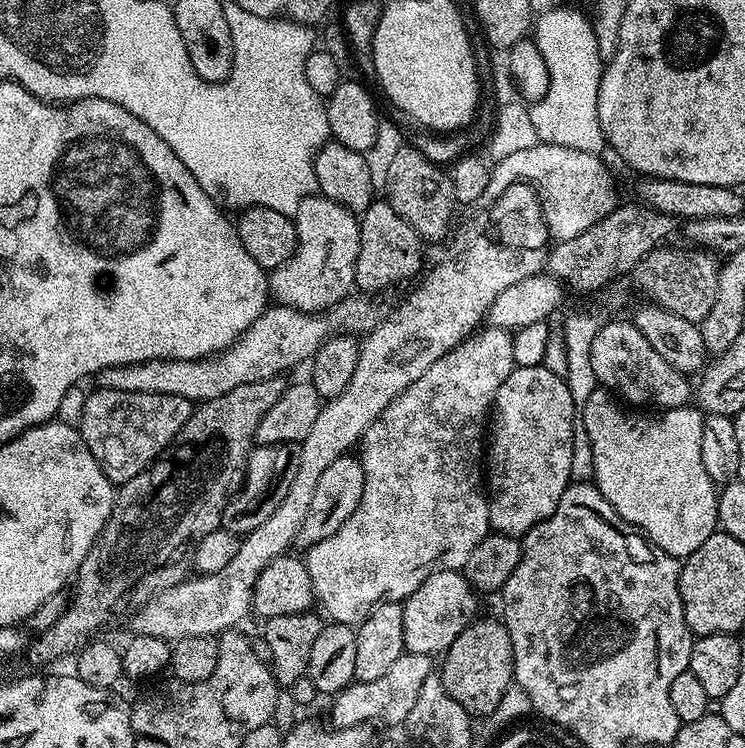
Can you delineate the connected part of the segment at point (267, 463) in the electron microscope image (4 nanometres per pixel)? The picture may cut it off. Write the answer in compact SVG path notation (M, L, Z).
M261 444L253 447L248 456L244 484L225 506L221 525L241 538L258 530L258 526L262 526L262 522L266 522L266 518L278 510L282 498L286 498L286 490L290 490L290 482L294 482L299 461L300 450L296 444Z

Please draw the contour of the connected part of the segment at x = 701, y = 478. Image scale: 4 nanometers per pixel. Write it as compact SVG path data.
M607 390L593 392L582 405L582 421L586 428L586 434L590 438L590 446L594 450L594 483L597 490L606 498L606 502L610 502L610 506L614 506L614 510L618 510L618 514L627 524L643 532L653 544L657 544L666 554L677 558L687 558L690 554L694 554L694 550L698 550L698 546L702 546L702 542L706 542L706 538L710 538L712 532L717 531L720 519L717 485L713 484L710 474L706 474L706 466L702 466L702 426L704 425L705 413L696 406L670 408L656 414L660 416L639 416L636 412L639 411L629 410L613 393Z

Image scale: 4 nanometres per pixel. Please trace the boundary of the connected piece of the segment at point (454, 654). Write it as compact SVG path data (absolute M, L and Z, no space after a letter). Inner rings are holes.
M477 618L466 626L466 630L462 630L462 634L458 634L458 638L454 638L454 642L443 653L442 661L444 665L439 665L438 675L440 680L446 686L446 690L450 694L450 698L454 698L454 702L458 702L458 706L462 706L473 718L491 717L496 711L498 702L502 702L502 694L513 683L512 675L512 643L510 642L510 634L508 627L499 619L483 620Z

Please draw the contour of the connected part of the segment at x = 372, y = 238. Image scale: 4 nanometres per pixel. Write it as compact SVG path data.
M373 199L372 205L359 213L360 245L356 263L356 288L364 294L380 294L399 280L408 280L420 268L424 256L420 253L420 235L390 206L387 199Z

